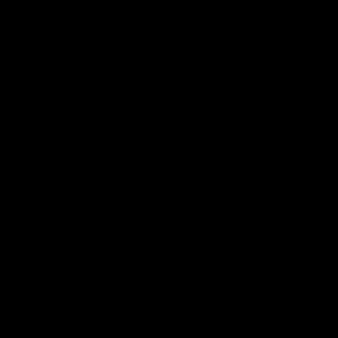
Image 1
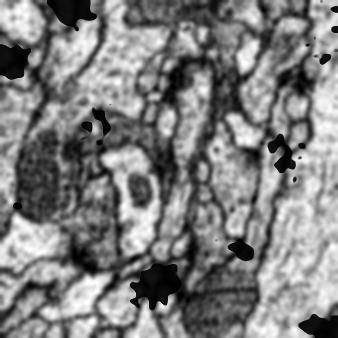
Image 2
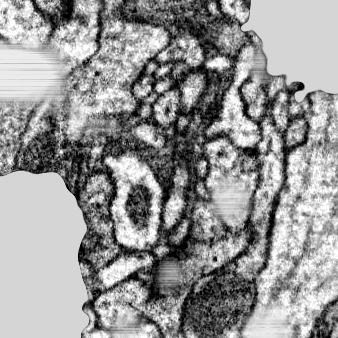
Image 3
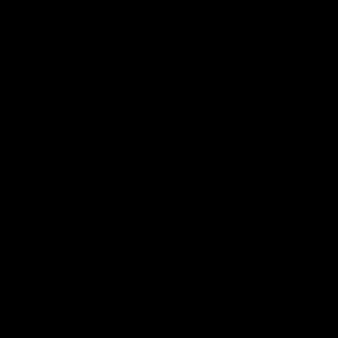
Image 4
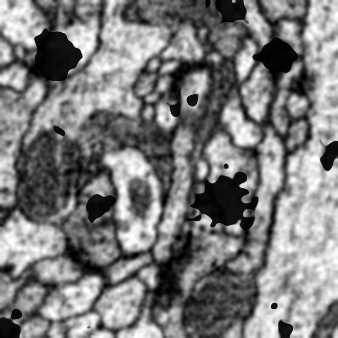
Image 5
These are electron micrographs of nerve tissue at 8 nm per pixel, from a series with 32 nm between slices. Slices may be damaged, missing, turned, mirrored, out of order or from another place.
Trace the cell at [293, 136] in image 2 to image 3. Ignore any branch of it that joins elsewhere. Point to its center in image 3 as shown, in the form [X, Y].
[295, 135]

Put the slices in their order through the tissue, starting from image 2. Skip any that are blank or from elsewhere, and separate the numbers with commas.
2, 5, 3

